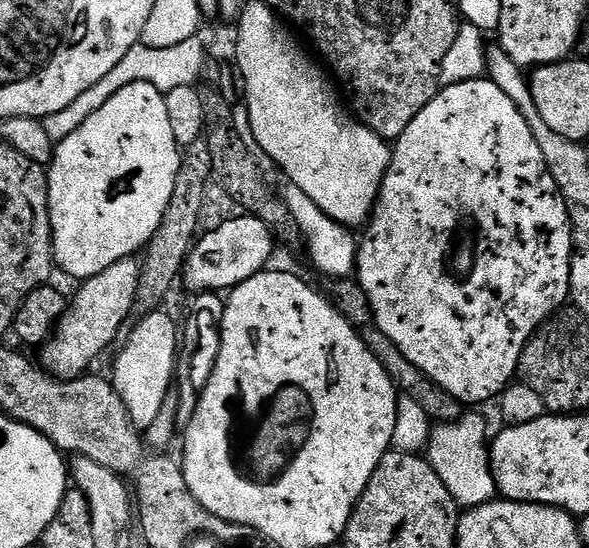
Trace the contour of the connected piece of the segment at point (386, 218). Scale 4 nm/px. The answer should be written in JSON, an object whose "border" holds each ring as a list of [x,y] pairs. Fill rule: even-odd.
{"border":[[[486,76],[468,82],[444,85],[438,96],[417,116],[417,120],[413,120],[413,124],[405,128],[405,132],[394,143],[391,163],[379,189],[379,201],[371,211],[370,219],[365,226],[366,230],[367,235],[361,238],[357,246],[357,281],[371,305],[373,325],[381,332],[385,332],[385,336],[389,336],[389,340],[393,340],[397,348],[401,348],[401,356],[405,356],[409,364],[421,368],[421,372],[425,372],[425,376],[433,380],[433,384],[445,388],[449,396],[464,404],[487,402],[490,398],[491,401],[498,399],[499,395],[512,385],[519,368],[521,352],[527,347],[527,341],[552,314],[564,309],[571,293],[573,231],[571,217],[567,214],[567,205],[559,195],[553,176],[547,173],[541,148],[538,147],[525,116],[518,110],[517,102],[509,100],[509,96],[505,96],[505,92],[501,92],[501,88],[497,88],[497,84],[493,84]],[[475,213],[483,214],[483,238],[487,242],[495,242],[495,258],[480,257],[474,263],[473,276],[460,280],[454,273],[449,272],[449,255],[453,250],[451,237],[454,236],[459,221],[466,214]]]}

